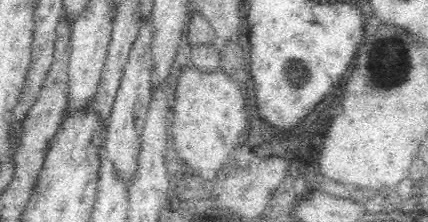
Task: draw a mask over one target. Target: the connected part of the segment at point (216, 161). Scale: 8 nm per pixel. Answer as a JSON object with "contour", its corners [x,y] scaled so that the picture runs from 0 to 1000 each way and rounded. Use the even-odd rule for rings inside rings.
{"contour":[[[449,293],[435,297],[416,351],[404,441],[400,459],[400,532],[395,581],[395,644],[414,689],[472,811],[495,811],[509,793],[509,775],[519,766],[519,748],[528,730],[537,730],[537,694],[547,685],[542,658],[551,658],[556,622],[565,613],[570,577],[575,577],[575,468],[570,468],[570,432],[561,423],[556,387],[533,360],[533,342],[523,333],[533,302],[509,311],[514,324],[491,324],[463,333],[453,324]]]}

